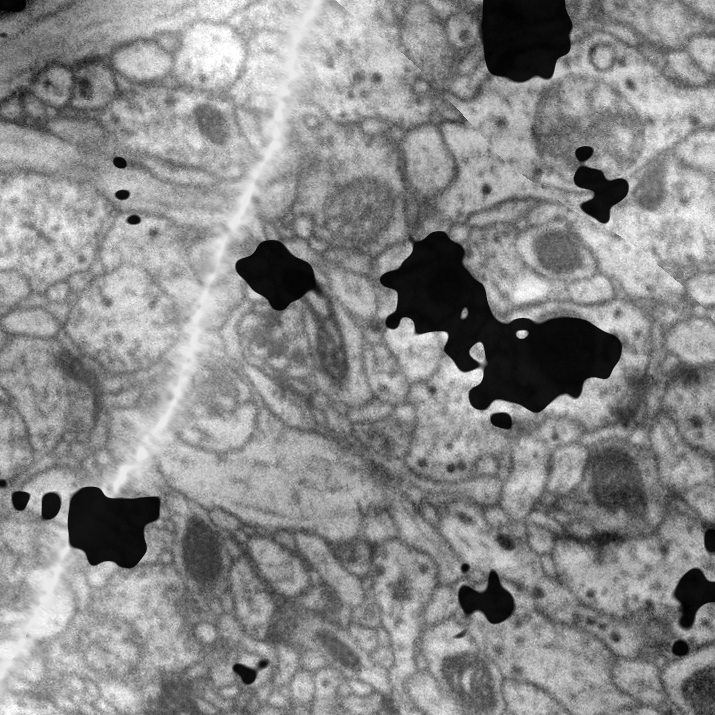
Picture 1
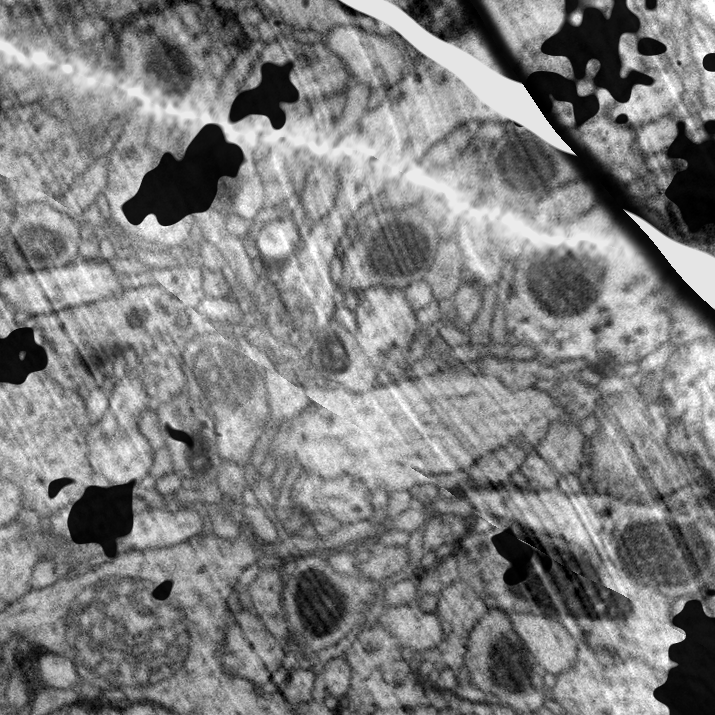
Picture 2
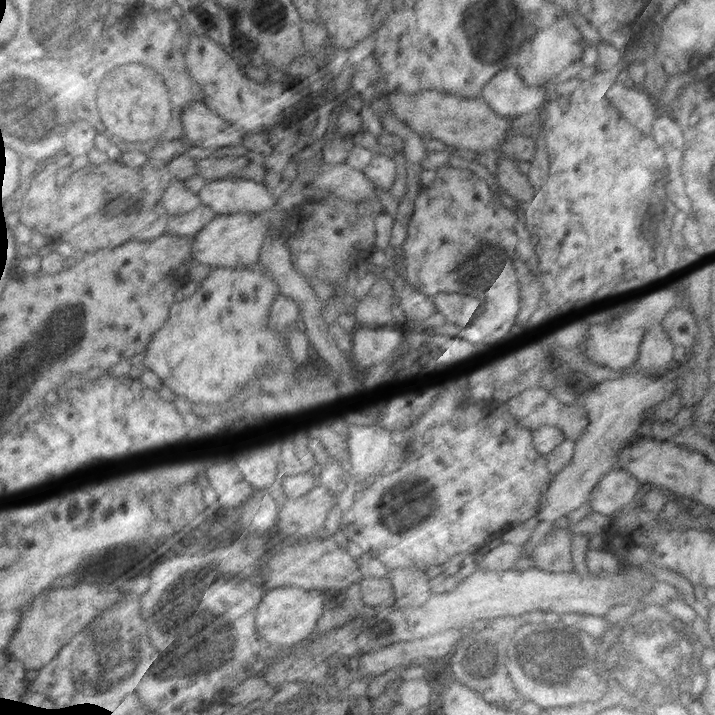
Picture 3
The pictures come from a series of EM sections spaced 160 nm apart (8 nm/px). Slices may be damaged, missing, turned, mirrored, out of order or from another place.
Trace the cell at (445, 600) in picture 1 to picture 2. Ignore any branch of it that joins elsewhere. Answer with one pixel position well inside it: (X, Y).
(457, 607)

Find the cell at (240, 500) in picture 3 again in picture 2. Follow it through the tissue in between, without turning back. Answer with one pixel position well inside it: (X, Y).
(562, 445)

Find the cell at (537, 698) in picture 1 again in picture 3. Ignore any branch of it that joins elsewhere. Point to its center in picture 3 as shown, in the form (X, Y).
(284, 617)

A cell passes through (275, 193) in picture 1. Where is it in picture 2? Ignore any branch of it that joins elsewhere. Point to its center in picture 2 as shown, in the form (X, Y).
(284, 170)

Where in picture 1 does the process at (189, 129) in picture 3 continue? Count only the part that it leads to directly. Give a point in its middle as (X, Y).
(707, 150)

